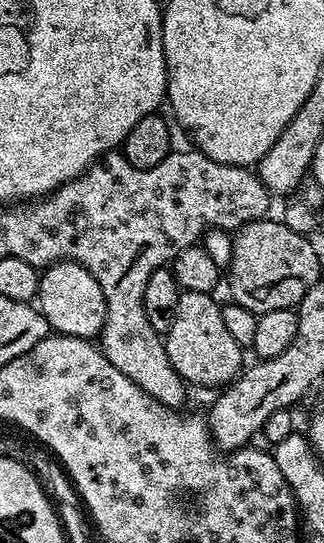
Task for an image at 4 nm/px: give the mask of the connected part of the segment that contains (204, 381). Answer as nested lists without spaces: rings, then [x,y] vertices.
[[[181,292],[176,308],[176,318],[170,331],[163,338],[164,350],[174,367],[174,371],[189,386],[229,384],[241,372],[240,353],[242,347],[226,331],[226,323],[222,323],[221,306],[216,305],[212,293]]]

